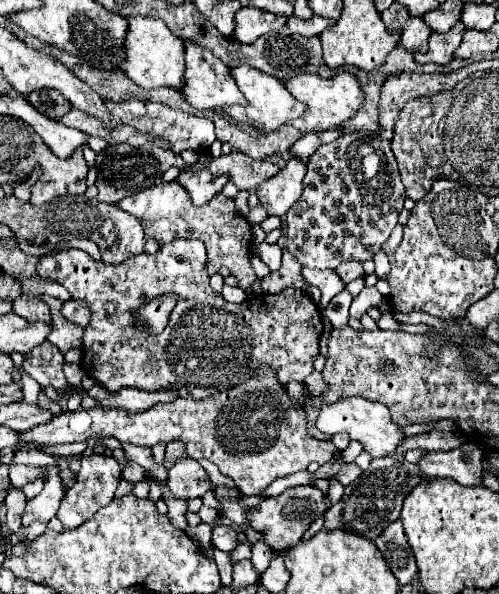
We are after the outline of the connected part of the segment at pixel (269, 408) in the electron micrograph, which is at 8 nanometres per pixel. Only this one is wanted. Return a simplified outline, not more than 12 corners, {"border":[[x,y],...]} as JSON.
{"border":[[274,372],[146,412],[78,408],[22,442],[180,440],[242,494],[338,456]]}

